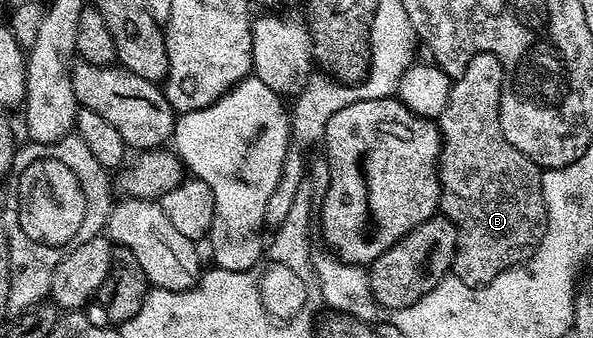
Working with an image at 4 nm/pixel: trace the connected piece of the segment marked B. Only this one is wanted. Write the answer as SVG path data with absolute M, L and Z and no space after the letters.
M479 52L467 61L465 70L452 83L449 102L445 110L437 118L441 143L439 145L439 207L438 211L446 219L455 223L457 230L457 242L455 243L455 262L453 265L453 275L471 288L478 288L480 284L488 284L493 278L497 278L506 268L512 267L516 263L515 255L522 248L530 249L543 234L543 229L547 222L547 207L545 206L545 194L543 193L543 172L538 164L534 164L517 146L510 144L501 130L499 121L499 99L501 98L501 86L503 85L503 71L501 62L488 52Z

